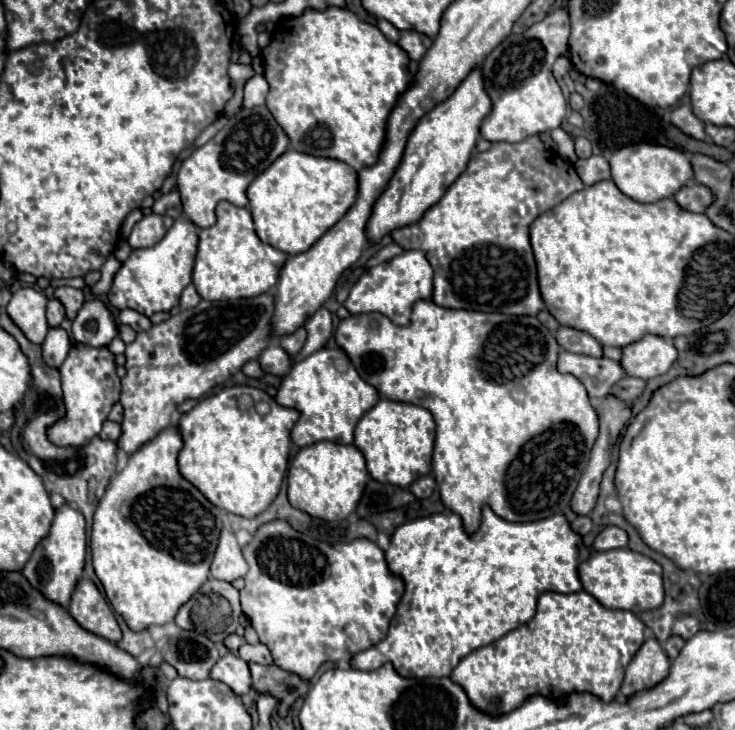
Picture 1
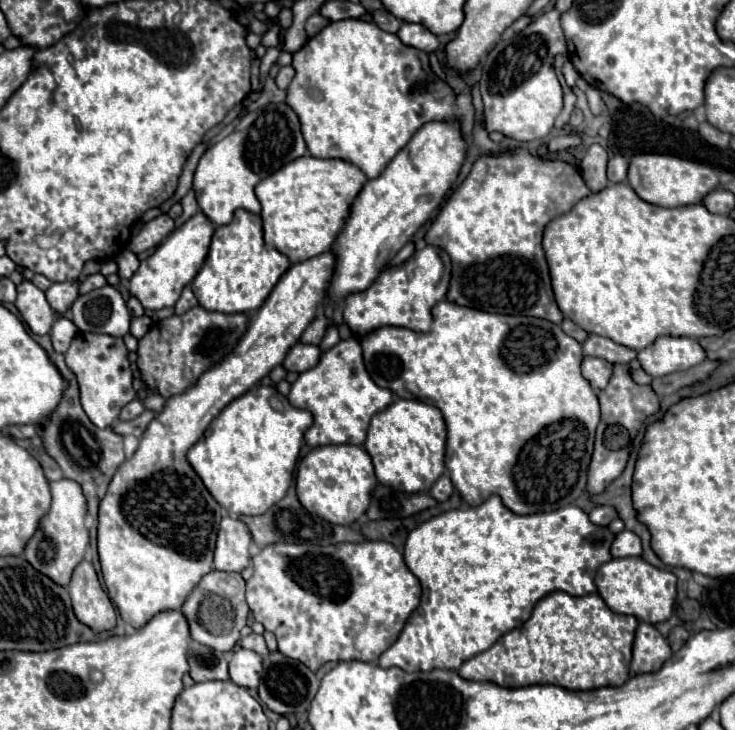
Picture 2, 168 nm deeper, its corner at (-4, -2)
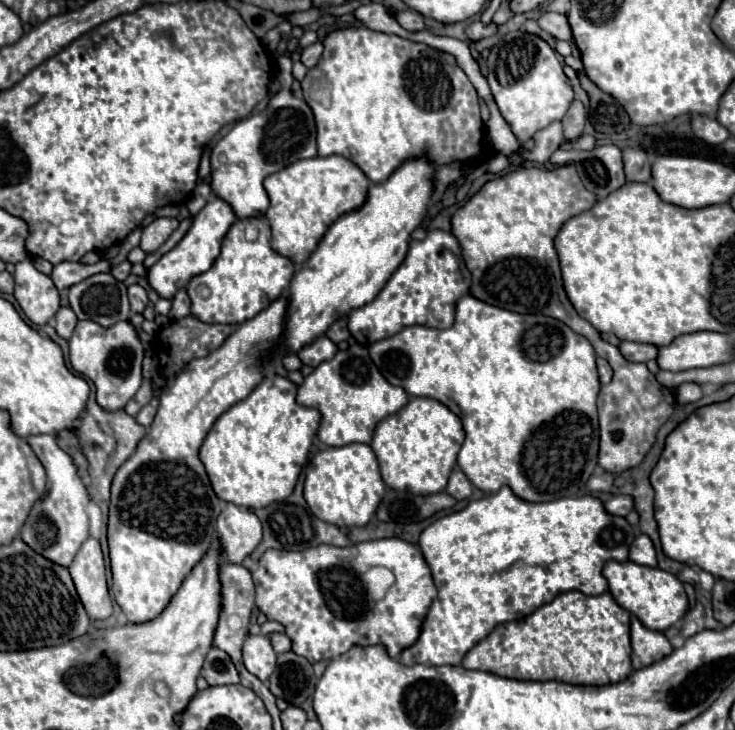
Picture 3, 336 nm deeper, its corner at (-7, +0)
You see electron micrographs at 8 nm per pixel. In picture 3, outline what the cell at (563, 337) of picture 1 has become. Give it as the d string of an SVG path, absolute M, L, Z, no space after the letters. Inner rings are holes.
M623 341L619 349L621 349L625 359L629 359L629 361L641 361L641 363L657 359L657 355L659 355L659 347L645 345L645 343L633 343L633 341Z

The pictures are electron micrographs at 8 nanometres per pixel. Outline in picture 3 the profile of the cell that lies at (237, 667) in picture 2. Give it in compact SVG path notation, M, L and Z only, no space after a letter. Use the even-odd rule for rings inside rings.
M249 635L243 645L243 663L249 673L259 677L261 681L267 681L269 675L275 671L277 655L271 647L271 641L267 635Z

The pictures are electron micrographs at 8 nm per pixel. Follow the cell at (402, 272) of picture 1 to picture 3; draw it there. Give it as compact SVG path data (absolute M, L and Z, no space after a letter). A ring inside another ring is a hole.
M441 229L429 230L425 239L413 239L409 243L404 261L385 283L381 293L365 307L349 313L349 331L361 345L369 347L369 343L387 339L407 325L449 329L455 323L455 305L465 293L469 293L471 285L465 281L463 271L447 245L457 245L459 251L455 235Z

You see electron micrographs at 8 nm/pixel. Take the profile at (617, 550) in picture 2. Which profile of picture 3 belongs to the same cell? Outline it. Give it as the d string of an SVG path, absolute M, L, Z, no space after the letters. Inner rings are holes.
M639 535L635 539L635 543L631 545L629 551L629 559L639 563L639 565L651 565L657 567L657 555L655 555L655 547L651 543L651 539L647 535Z

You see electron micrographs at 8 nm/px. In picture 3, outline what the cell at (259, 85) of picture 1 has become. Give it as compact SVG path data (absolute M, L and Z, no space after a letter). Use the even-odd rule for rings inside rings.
M323 43L309 45L309 47L301 53L301 61L311 69L311 67L315 67L315 65L317 65L317 61L319 61L321 53L323 53Z

